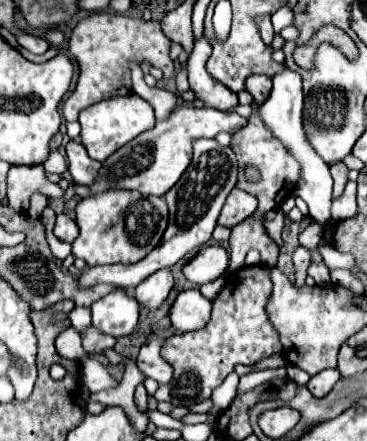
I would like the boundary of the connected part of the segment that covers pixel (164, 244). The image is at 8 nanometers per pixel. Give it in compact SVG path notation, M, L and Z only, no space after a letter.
M196 140L194 158L190 166L186 168L182 178L166 192L166 202L170 208L170 222L164 232L164 238L160 240L160 246L152 250L148 258L142 258L142 262L136 262L132 266L110 264L110 266L88 268L80 276L80 286L88 288L98 282L110 282L112 286L130 290L130 288L136 288L144 278L148 278L156 270L174 266L188 252L192 252L194 248L200 248L212 238L218 214L224 206L226 196L236 186L236 182L238 182L238 162L236 162L234 150L230 146L220 146L216 140Z

